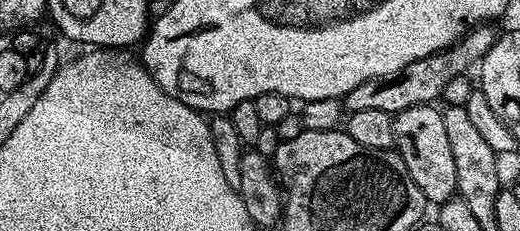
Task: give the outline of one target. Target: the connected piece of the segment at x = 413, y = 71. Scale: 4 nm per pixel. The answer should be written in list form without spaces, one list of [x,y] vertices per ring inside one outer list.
[[[484,23],[468,29],[455,44],[439,53],[429,55],[425,59],[417,59],[409,63],[400,73],[393,77],[386,78],[382,83],[367,81],[364,85],[358,85],[353,91],[349,91],[345,98],[345,109],[348,114],[357,111],[385,111],[392,115],[405,111],[418,105],[429,105],[438,102],[443,96],[445,87],[453,79],[464,76],[467,68],[482,61],[487,52],[494,47],[497,40],[497,33],[491,30],[490,24]]]

